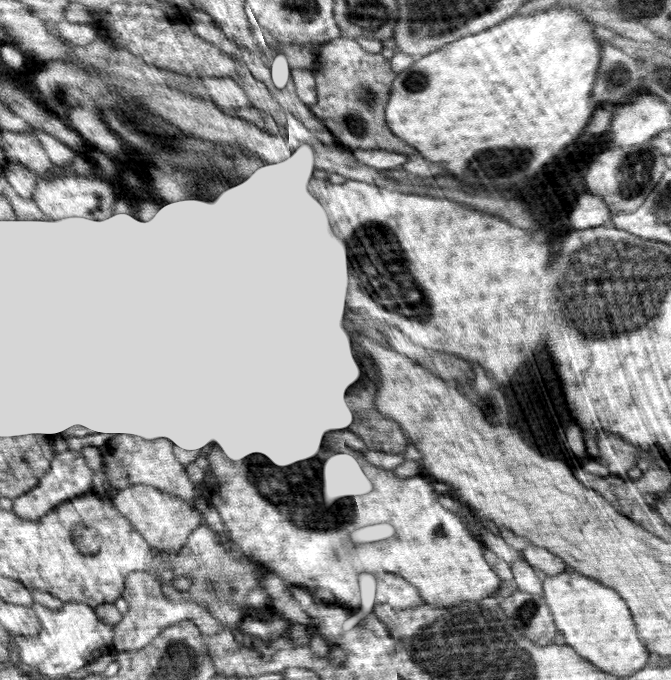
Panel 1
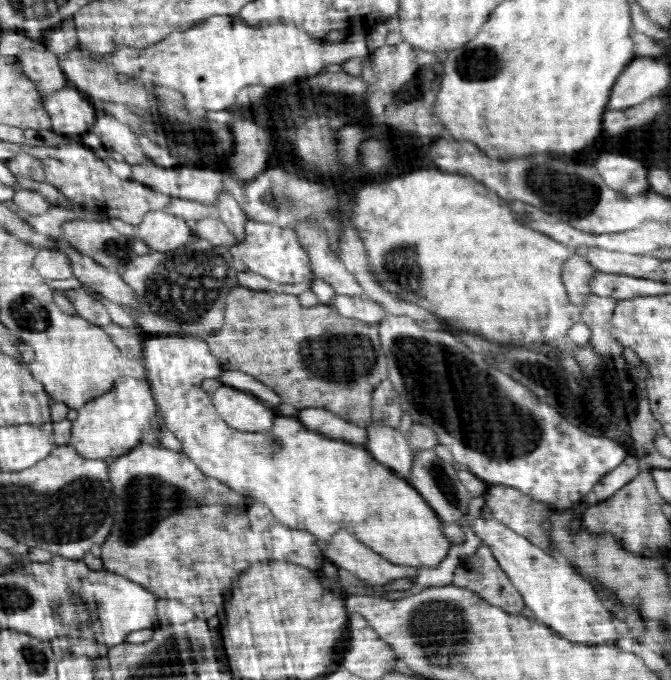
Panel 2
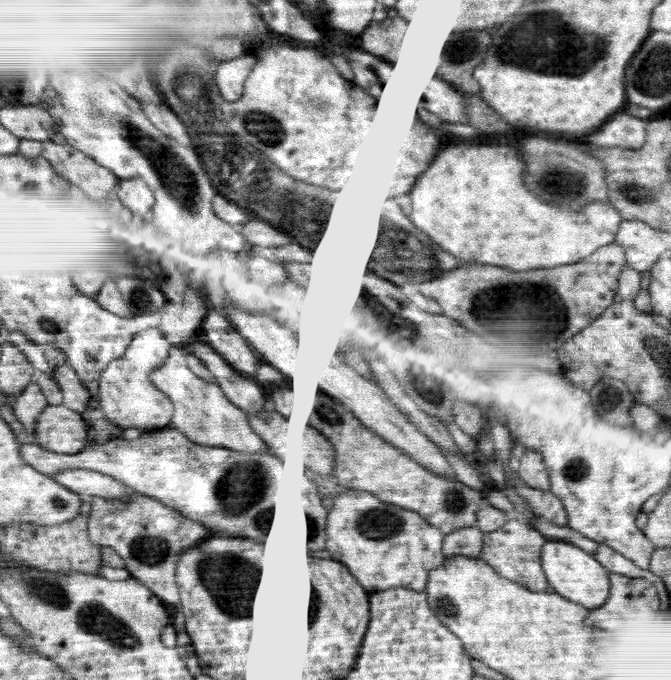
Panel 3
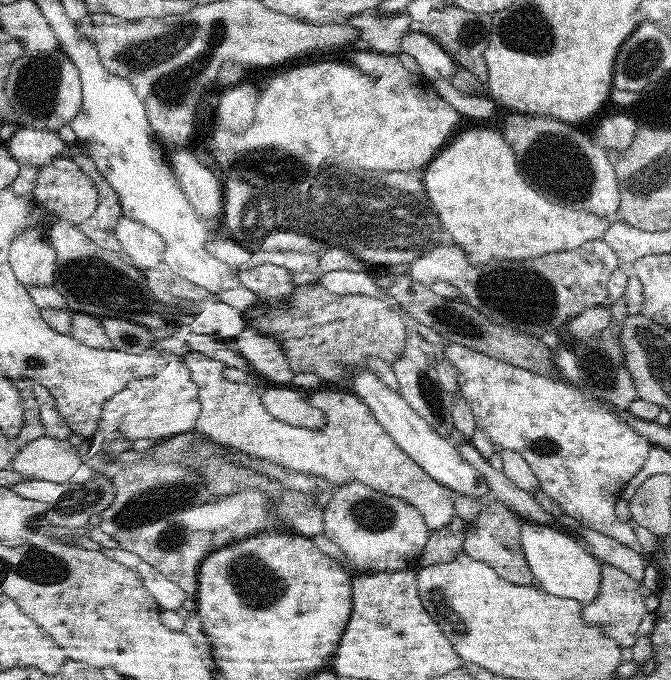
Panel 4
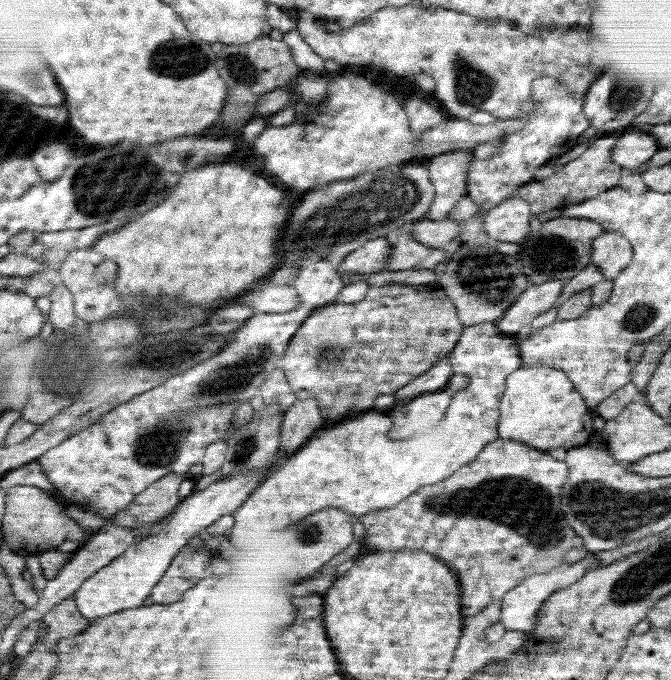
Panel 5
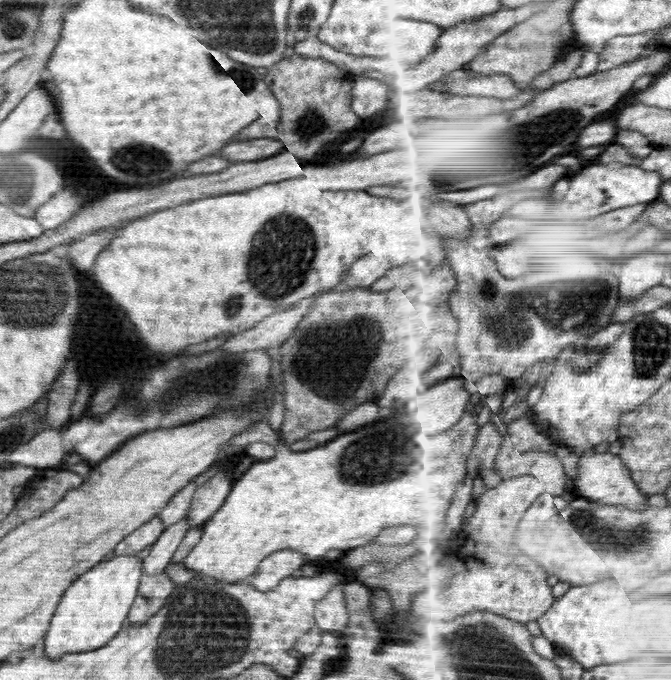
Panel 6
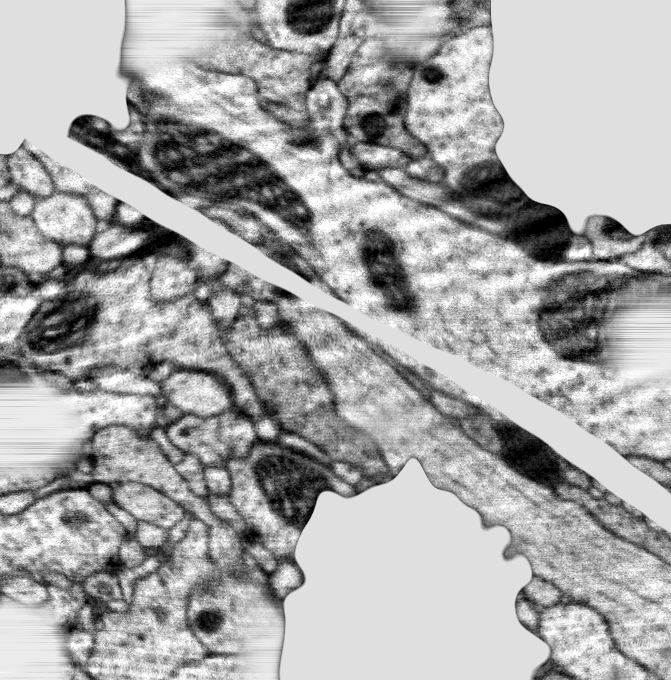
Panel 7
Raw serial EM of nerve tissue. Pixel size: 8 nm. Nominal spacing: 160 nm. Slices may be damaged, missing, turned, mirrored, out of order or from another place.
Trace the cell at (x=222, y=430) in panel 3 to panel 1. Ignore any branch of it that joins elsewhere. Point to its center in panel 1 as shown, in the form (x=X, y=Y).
(x=321, y=529)

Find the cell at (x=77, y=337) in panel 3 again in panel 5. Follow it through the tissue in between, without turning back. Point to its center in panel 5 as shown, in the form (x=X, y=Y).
(x=663, y=229)

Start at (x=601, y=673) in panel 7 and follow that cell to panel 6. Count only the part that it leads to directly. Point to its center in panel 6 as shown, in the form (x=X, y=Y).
(x=93, y=611)

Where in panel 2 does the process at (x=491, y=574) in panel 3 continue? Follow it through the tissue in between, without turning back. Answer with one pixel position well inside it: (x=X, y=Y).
(x=453, y=637)

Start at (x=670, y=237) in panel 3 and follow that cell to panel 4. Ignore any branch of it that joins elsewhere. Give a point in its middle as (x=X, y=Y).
(x=629, y=243)

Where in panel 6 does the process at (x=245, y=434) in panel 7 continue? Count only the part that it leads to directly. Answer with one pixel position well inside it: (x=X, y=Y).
(x=520, y=436)

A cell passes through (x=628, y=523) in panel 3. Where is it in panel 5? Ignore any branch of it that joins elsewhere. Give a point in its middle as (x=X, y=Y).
(x=164, y=432)

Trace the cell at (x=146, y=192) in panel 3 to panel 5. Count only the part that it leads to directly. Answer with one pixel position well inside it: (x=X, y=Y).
(x=507, y=221)

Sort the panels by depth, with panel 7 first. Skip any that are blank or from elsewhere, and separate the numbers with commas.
7, 1, 6, 2, 5, 4, 3

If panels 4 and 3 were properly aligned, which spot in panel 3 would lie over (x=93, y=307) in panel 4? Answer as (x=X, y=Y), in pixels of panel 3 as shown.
(x=114, y=275)

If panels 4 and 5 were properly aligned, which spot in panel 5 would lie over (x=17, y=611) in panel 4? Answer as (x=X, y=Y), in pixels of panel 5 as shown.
(x=640, y=643)

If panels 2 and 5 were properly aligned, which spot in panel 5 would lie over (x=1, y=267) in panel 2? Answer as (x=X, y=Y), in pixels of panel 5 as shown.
(x=669, y=267)

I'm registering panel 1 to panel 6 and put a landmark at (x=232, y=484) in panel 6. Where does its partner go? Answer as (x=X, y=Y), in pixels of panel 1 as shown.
(x=446, y=496)

